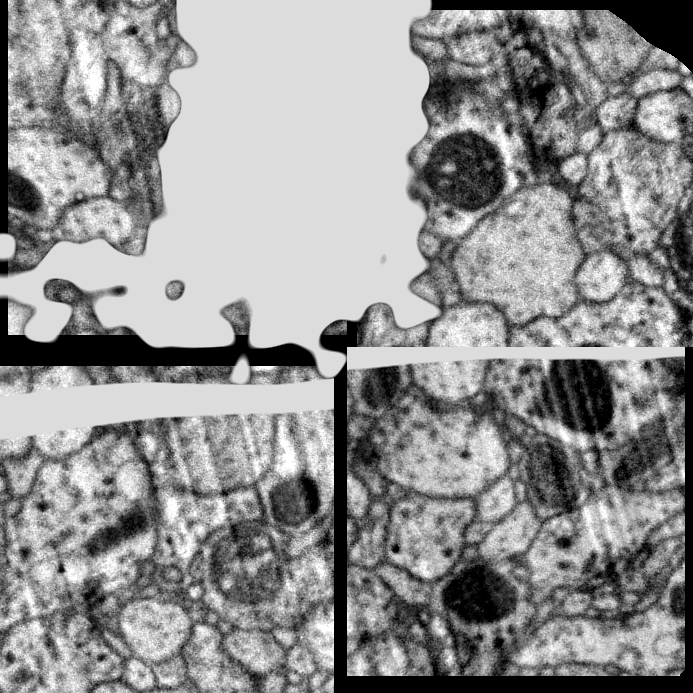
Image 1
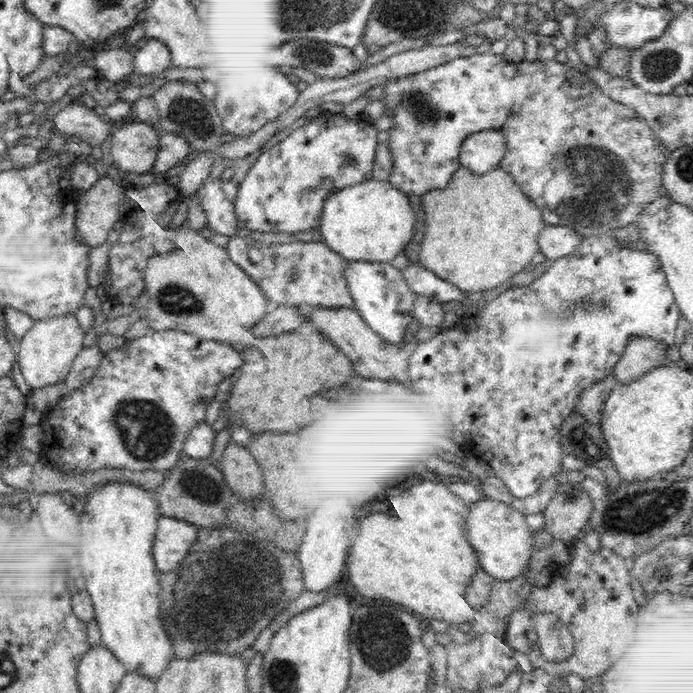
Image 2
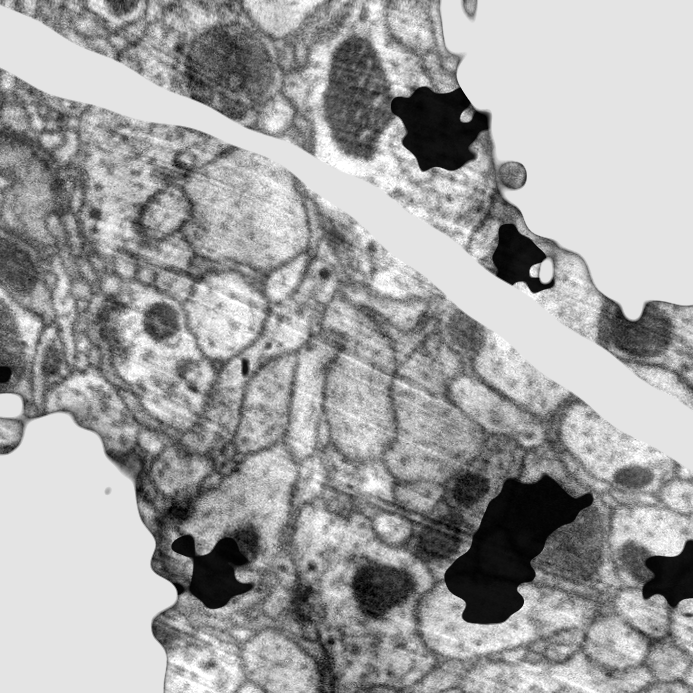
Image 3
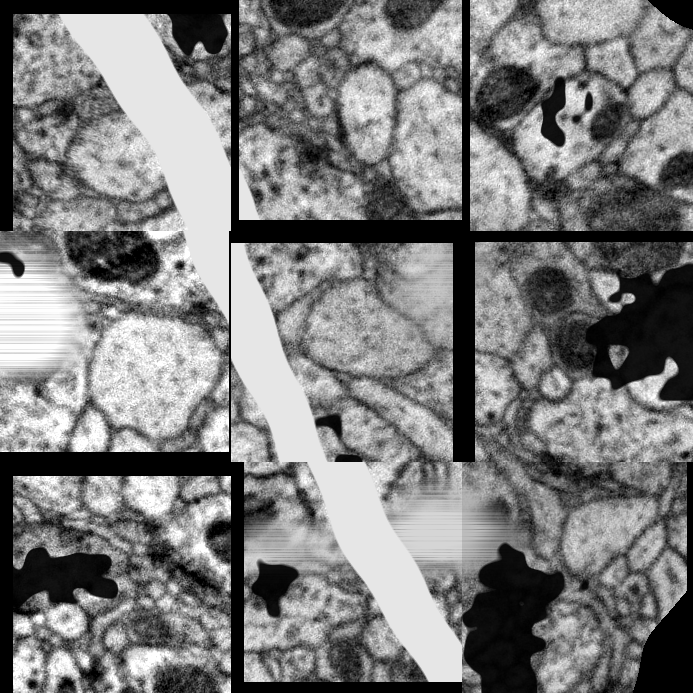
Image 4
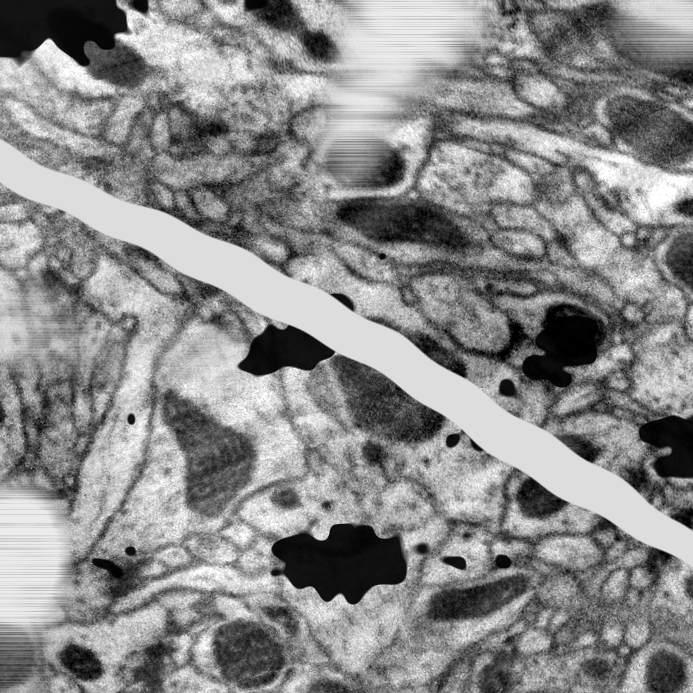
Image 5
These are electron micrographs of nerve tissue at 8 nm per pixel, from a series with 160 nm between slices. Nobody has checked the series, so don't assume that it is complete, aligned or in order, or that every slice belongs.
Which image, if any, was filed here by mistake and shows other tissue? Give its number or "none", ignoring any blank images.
5

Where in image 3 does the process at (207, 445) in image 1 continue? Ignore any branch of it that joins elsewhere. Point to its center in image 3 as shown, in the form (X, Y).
(357, 403)

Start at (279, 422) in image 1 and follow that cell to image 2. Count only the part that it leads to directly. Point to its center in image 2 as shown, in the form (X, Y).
(192, 290)

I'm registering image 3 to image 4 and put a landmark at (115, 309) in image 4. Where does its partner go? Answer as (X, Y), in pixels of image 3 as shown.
(300, 134)

